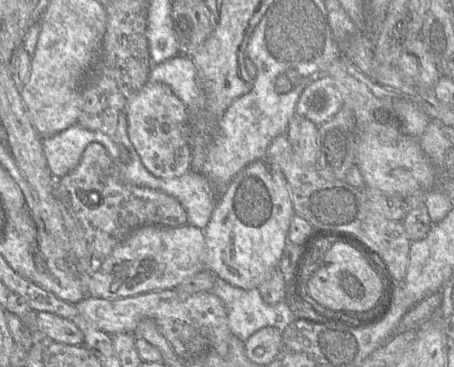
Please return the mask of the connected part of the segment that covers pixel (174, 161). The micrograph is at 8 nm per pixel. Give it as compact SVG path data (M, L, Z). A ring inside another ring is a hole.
M147 81L147 83L131 98L128 100L126 104L126 108L124 111L124 114L127 118L128 126L127 126L127 132L128 132L128 137L134 146L134 149L136 150L137 154L139 155L142 164L144 167L150 172L152 175L155 177L161 178L161 179L173 179L179 176L182 176L183 174L187 173L190 168L191 168L191 152L192 152L192 133L190 134L190 137L188 137L186 133L186 128L189 125L190 130L191 124L190 124L190 115L187 110L187 107L185 104L182 102L182 100L172 91L172 89L165 83L161 82L152 82L152 81Z

